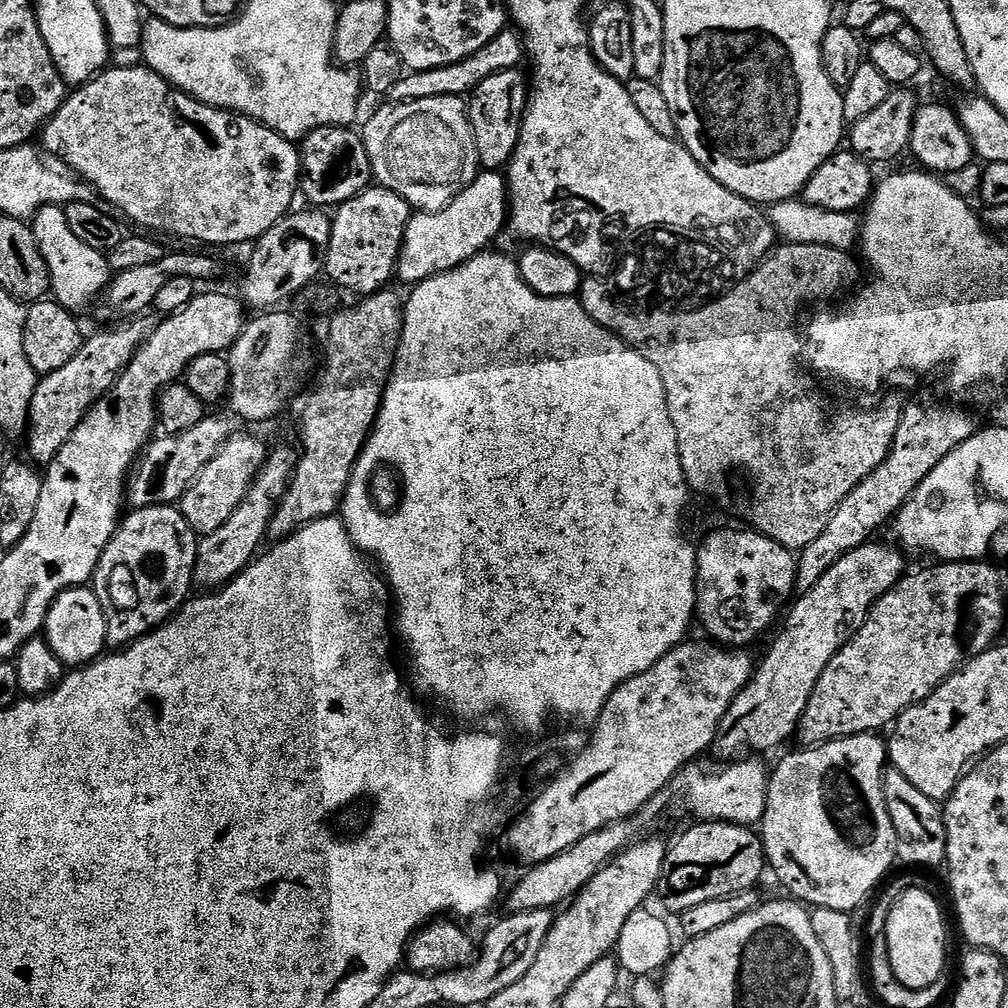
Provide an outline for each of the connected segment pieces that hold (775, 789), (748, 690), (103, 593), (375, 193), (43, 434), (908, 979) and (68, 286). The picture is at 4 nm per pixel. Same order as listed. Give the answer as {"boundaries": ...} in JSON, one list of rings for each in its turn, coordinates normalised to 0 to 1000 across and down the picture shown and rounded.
{"boundaries":[[[[869,728],[836,730],[811,742],[786,746],[770,763],[765,763],[762,795],[752,825],[758,835],[761,860],[770,864],[775,879],[782,881],[783,890],[806,901],[848,906],[876,875],[885,857],[890,856],[889,824],[887,815],[883,815],[877,791],[881,743],[873,732]]],[[[862,538],[851,542],[851,546],[843,546],[843,550],[827,558],[827,562],[815,569],[815,577],[812,577],[808,585],[797,588],[793,592],[794,596],[791,594],[785,600],[786,608],[783,609],[774,632],[763,641],[758,656],[749,660],[745,675],[734,686],[732,692],[728,692],[724,704],[720,706],[720,712],[716,712],[716,720],[708,739],[708,747],[714,753],[711,755],[736,754],[754,748],[750,746],[762,746],[789,731],[790,720],[800,704],[800,696],[804,696],[804,688],[808,688],[808,681],[812,681],[812,673],[815,673],[815,665],[823,661],[827,649],[831,649],[834,641],[857,619],[865,602],[899,570],[898,549],[892,543],[884,544],[881,540],[869,539]]],[[[154,500],[148,504],[136,504],[128,507],[119,517],[119,523],[111,531],[111,536],[105,542],[101,554],[95,563],[95,569],[91,572],[89,579],[93,584],[97,597],[101,597],[101,605],[105,609],[105,629],[107,630],[107,643],[111,645],[122,645],[134,635],[140,635],[145,629],[149,629],[159,620],[170,615],[188,594],[187,586],[192,583],[192,562],[194,561],[194,541],[196,539],[196,529],[185,518],[185,514],[179,509],[178,503],[169,500]]],[[[370,185],[336,203],[329,214],[327,244],[321,270],[334,287],[354,290],[354,295],[380,290],[393,274],[393,261],[407,217],[404,200],[385,187]]],[[[127,319],[124,325],[116,329],[99,329],[96,333],[88,332],[83,342],[62,363],[62,367],[54,367],[48,373],[40,373],[34,395],[28,408],[28,448],[37,461],[46,462],[65,442],[65,435],[73,431],[73,427],[83,418],[83,413],[91,406],[96,397],[104,396],[115,382],[115,376],[125,367],[125,363],[133,355],[144,335],[148,322]]],[[[905,881],[890,891],[875,920],[879,923],[879,938],[887,970],[903,982],[930,979],[940,952],[940,921],[937,918],[937,905],[932,895],[919,882]]],[[[63,205],[41,206],[40,210],[31,219],[30,225],[34,236],[38,240],[38,244],[42,248],[42,256],[46,256],[48,267],[50,268],[50,276],[52,277],[51,293],[57,302],[61,302],[66,306],[68,310],[78,311],[78,306],[83,306],[91,297],[98,295],[100,291],[106,287],[113,271],[107,265],[107,255],[102,250],[93,248],[90,244],[85,244],[85,240],[80,240],[73,232],[73,228],[69,228],[69,224],[65,221],[65,212]]]]}

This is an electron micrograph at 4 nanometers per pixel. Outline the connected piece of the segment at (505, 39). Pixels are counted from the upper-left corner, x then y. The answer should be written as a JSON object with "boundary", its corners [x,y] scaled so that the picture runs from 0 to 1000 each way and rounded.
{"boundary":[[[501,26],[494,34],[494,38],[490,38],[490,42],[484,42],[478,50],[474,50],[474,54],[466,54],[466,58],[458,58],[458,62],[450,65],[438,65],[435,69],[405,71],[398,75],[387,92],[387,99],[389,103],[402,103],[419,97],[438,97],[439,95],[460,97],[471,91],[474,85],[478,85],[482,77],[515,68],[516,63],[521,63],[521,60],[522,53],[517,33],[511,27]]]}

